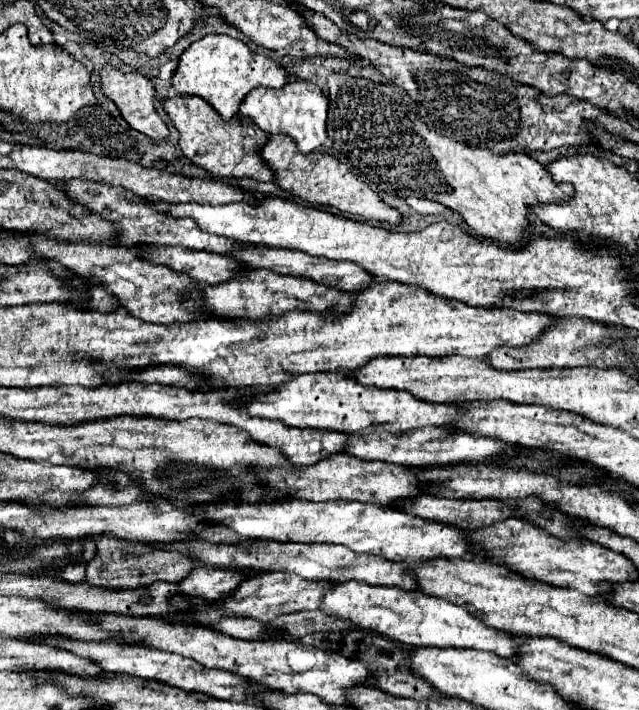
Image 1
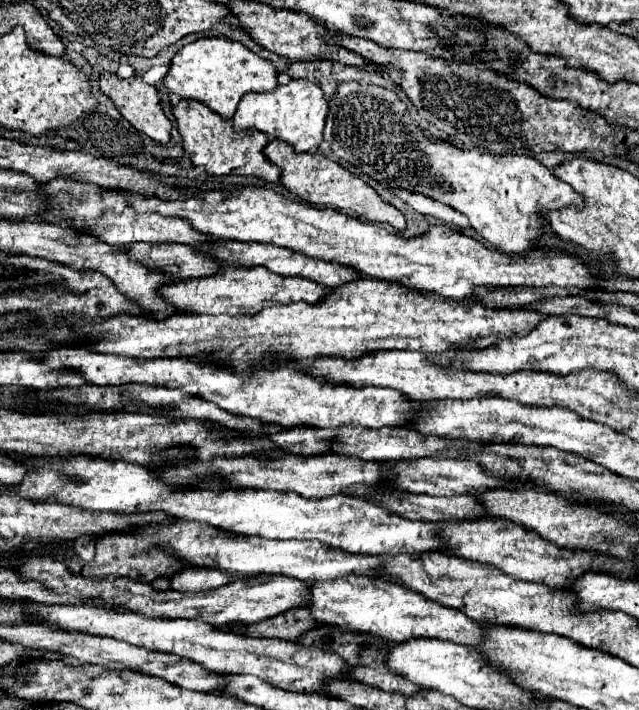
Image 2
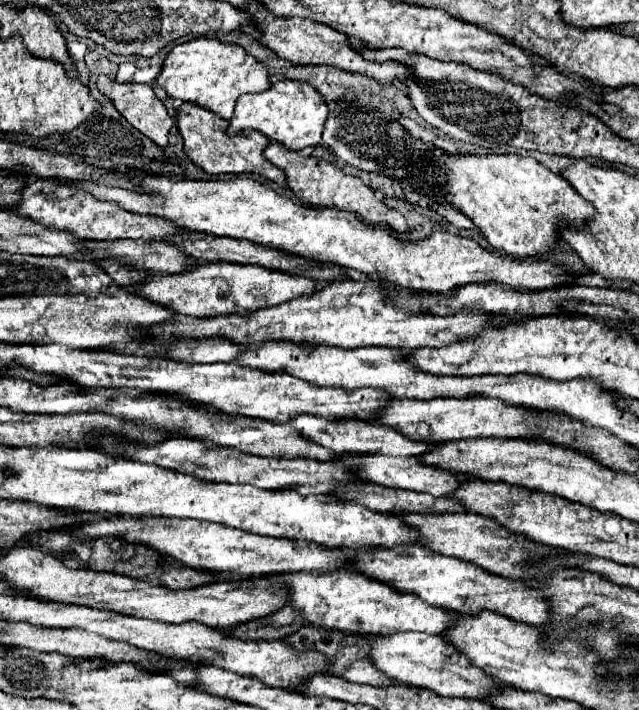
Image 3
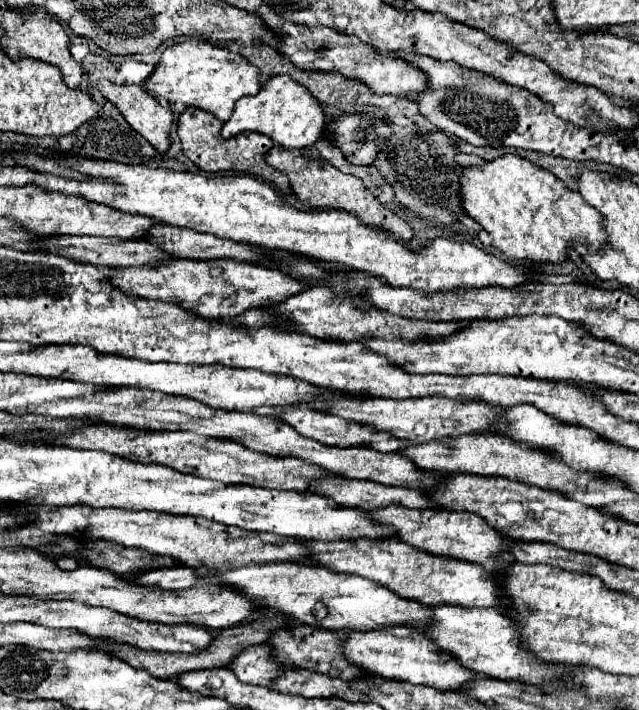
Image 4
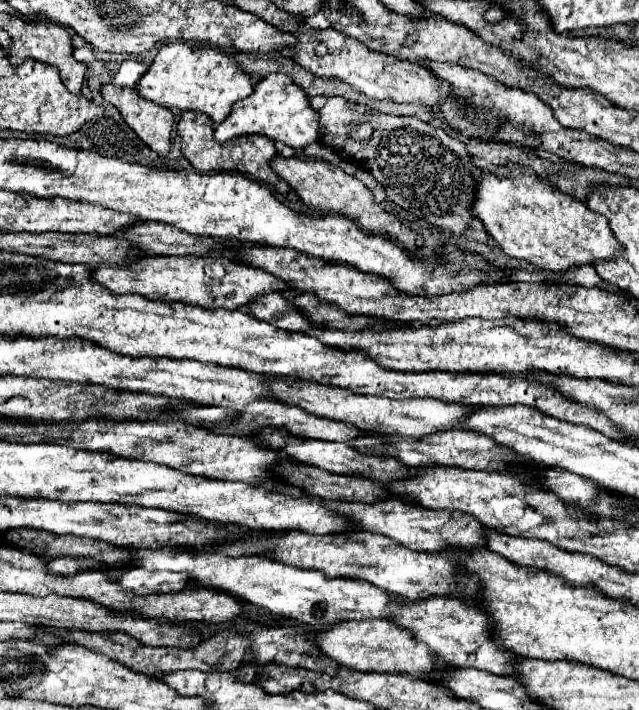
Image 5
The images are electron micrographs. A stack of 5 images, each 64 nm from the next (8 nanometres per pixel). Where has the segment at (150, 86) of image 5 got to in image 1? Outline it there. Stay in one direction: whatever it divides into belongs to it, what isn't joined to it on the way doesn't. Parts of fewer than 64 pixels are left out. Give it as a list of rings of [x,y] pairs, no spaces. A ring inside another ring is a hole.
[[[208,34],[202,40],[190,44],[190,48],[180,56],[172,84],[178,94],[192,94],[208,100],[224,120],[230,120],[250,90],[256,86],[282,88],[288,78],[290,74],[282,64],[252,52],[242,40],[230,38],[226,34]]]

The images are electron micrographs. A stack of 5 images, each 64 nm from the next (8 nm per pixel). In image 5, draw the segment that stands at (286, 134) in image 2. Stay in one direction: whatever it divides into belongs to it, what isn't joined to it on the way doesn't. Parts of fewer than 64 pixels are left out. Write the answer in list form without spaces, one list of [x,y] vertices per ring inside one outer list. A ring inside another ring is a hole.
[[[270,74],[256,84],[254,94],[238,100],[232,106],[230,116],[216,126],[216,140],[226,142],[242,134],[262,134],[274,142],[282,142],[290,148],[306,148],[318,138],[318,112],[310,106],[308,96],[286,74]]]

